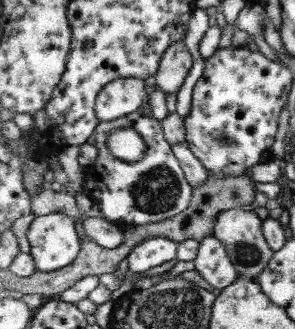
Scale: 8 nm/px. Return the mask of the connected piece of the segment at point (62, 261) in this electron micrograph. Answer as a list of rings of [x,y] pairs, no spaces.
[[[51,213],[32,220],[26,239],[37,270],[45,273],[57,271],[77,259],[82,241],[77,235],[75,223],[75,219],[67,213]]]

